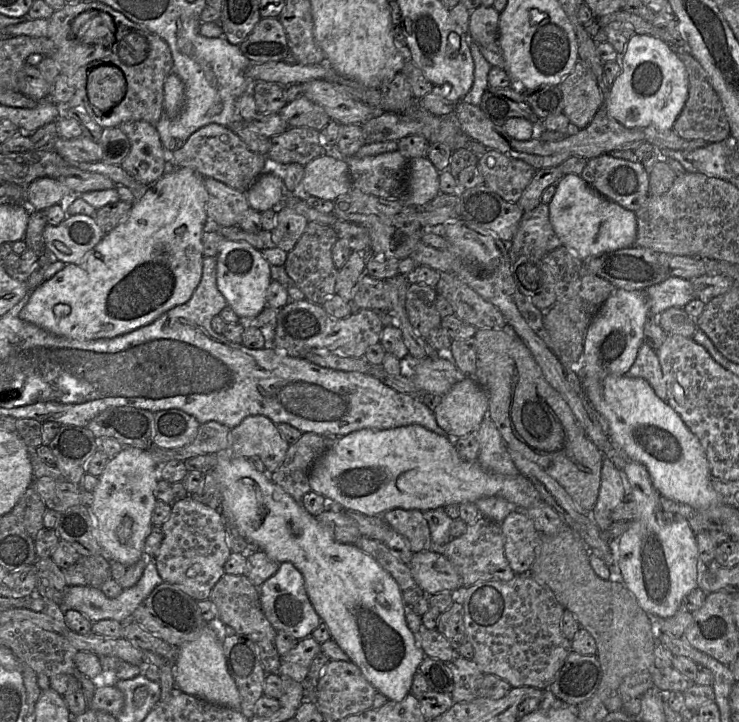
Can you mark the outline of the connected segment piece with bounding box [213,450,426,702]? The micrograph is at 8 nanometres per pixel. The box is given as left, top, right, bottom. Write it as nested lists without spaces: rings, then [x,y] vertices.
[[[222,450],[215,456],[213,470],[222,489],[220,509],[223,516],[233,522],[239,533],[271,560],[278,564],[290,562],[299,570],[304,578],[308,598],[328,627],[331,639],[359,667],[377,692],[388,700],[402,701],[410,693],[413,676],[426,655],[416,646],[414,633],[407,626],[406,606],[395,579],[373,557],[355,545],[338,542],[328,526],[321,524],[264,473],[251,467],[247,458],[234,457],[230,450]]]

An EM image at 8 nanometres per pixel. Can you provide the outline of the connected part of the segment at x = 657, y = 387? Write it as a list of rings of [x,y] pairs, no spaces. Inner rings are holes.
[[[643,343],[640,346],[634,363],[624,376],[645,379],[656,395],[662,401],[667,402],[667,388],[659,358],[657,353],[648,345]]]

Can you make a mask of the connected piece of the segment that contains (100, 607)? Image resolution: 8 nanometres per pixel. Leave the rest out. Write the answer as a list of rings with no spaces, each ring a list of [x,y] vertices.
[[[148,560],[137,584],[131,588],[123,589],[118,597],[108,598],[99,589],[92,586],[70,586],[66,588],[63,601],[59,605],[64,612],[67,610],[76,610],[91,622],[115,620],[124,625],[131,619],[131,616],[144,599],[162,582],[163,580],[158,573],[154,560]]]

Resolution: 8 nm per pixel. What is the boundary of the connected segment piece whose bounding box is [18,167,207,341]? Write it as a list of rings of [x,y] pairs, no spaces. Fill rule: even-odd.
[[[187,167],[164,174],[143,198],[132,205],[127,218],[92,248],[79,263],[67,264],[28,295],[19,318],[54,335],[89,341],[114,338],[146,326],[170,309],[185,304],[197,288],[203,270],[202,236],[207,221],[204,177]]]

